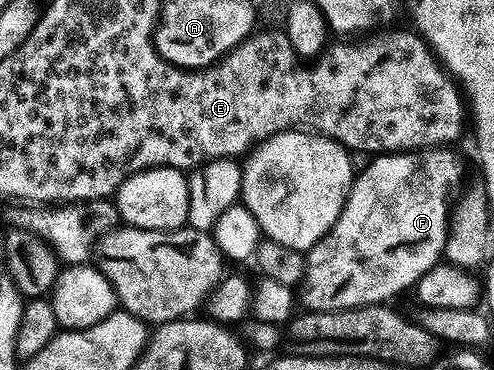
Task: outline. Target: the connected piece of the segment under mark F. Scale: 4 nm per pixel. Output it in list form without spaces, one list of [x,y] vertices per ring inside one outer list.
[[[440,144],[438,146],[428,146],[427,149],[380,154],[372,157],[368,161],[371,163],[364,170],[360,169],[356,173],[355,181],[352,182],[351,190],[347,194],[347,203],[343,205],[341,216],[335,221],[329,233],[316,246],[306,251],[307,275],[301,283],[301,291],[303,290],[303,300],[301,296],[301,302],[304,302],[304,307],[307,310],[312,310],[315,306],[338,306],[340,310],[344,310],[354,306],[374,306],[386,303],[391,300],[387,298],[393,297],[394,294],[399,294],[402,290],[410,291],[419,278],[425,276],[425,272],[429,272],[433,267],[440,265],[448,235],[449,209],[447,210],[447,201],[451,198],[451,189],[458,184],[459,177],[463,174],[463,162],[451,150],[454,149]]]

